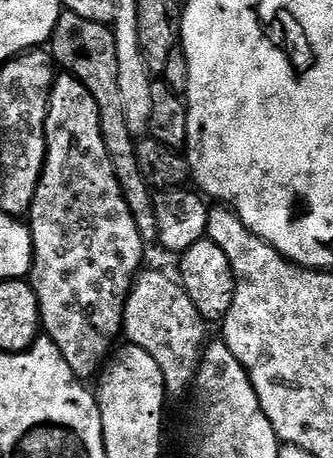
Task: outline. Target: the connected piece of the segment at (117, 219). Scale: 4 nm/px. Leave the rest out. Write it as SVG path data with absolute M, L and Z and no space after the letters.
M61 73L53 80L53 92L49 94L49 112L45 122L45 168L41 174L41 184L33 198L31 208L31 230L33 232L33 269L31 272L31 286L33 292L37 294L39 309L41 310L41 325L44 334L53 340L55 345L63 353L67 365L77 378L82 381L89 381L89 378L96 376L105 367L111 352L114 350L117 335L122 334L124 325L125 303L129 300L129 294L133 291L133 284L138 275L143 270L141 262L145 259L145 247L147 240L139 233L139 225L135 223L135 217L127 203L127 197L117 180L115 169L111 165L111 157L107 153L107 145L103 141L103 129L101 128L101 117L99 115L99 105L95 97L82 85L75 76L68 73Z

